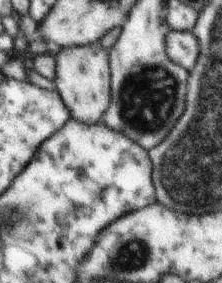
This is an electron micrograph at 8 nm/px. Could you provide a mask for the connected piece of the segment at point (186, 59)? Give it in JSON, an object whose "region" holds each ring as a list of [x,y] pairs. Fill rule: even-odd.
{"region":[[[170,29],[165,36],[165,52],[169,60],[190,71],[200,54],[200,44],[193,31]]]}

